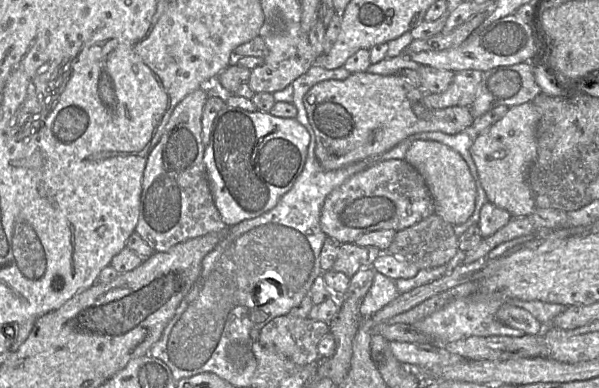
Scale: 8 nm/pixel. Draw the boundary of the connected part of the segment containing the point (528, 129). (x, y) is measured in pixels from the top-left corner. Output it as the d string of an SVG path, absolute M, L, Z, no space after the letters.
M532 102L509 107L504 117L474 136L470 147L488 202L508 211L512 217L527 217L536 209L527 176L537 158L539 119L540 114Z

